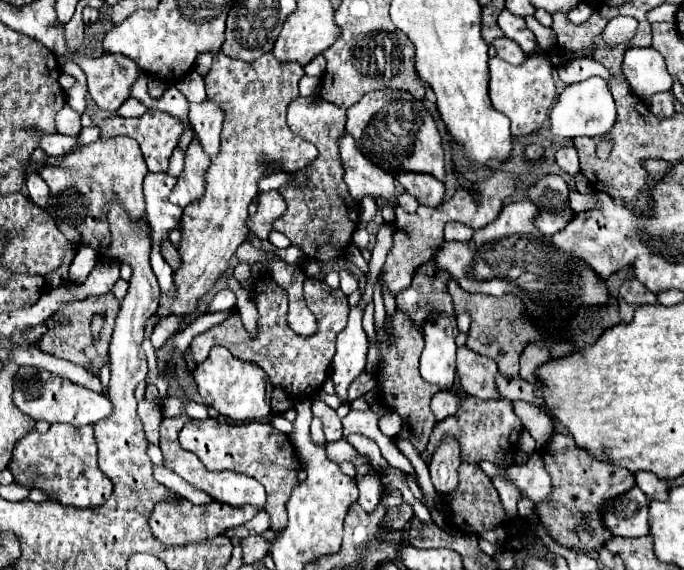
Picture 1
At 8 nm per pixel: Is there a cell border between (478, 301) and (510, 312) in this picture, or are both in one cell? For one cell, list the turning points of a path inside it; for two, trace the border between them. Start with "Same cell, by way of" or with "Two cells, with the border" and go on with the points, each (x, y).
Same cell, by way of (494, 308)

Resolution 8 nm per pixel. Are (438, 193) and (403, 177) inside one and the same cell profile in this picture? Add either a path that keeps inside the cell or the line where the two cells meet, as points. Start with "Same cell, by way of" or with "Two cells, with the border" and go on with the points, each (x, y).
Same cell, by way of (427, 186), (410, 186)

